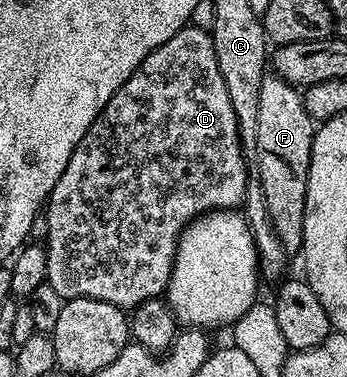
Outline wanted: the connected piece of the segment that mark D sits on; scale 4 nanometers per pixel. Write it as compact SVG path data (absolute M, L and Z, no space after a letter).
M184 26L171 39L164 41L164 45L157 47L134 70L132 77L128 77L128 81L120 85L120 89L110 98L106 108L98 114L98 120L90 126L80 145L76 145L64 173L60 173L60 181L56 181L49 199L44 204L44 219L46 215L44 246L48 257L46 282L50 283L52 289L56 289L56 293L60 293L64 300L88 297L96 301L108 301L123 309L135 309L149 299L159 298L170 284L174 254L182 230L207 211L234 209L245 200L248 186L246 159L248 155L243 151L238 138L236 111L232 109L232 101L228 97L228 85L224 85L224 77L220 77L213 34L204 27Z

